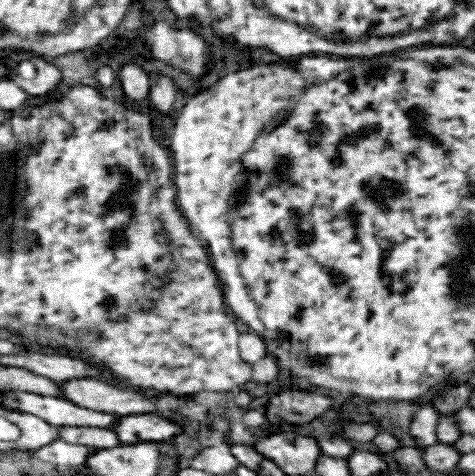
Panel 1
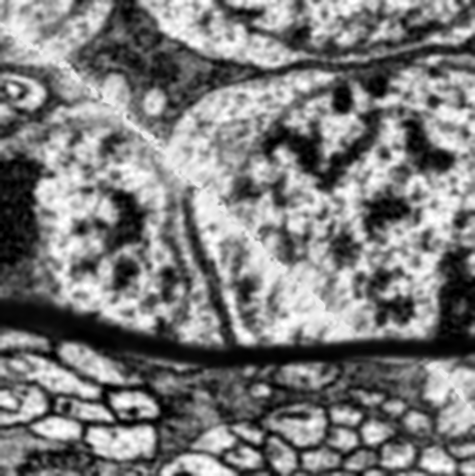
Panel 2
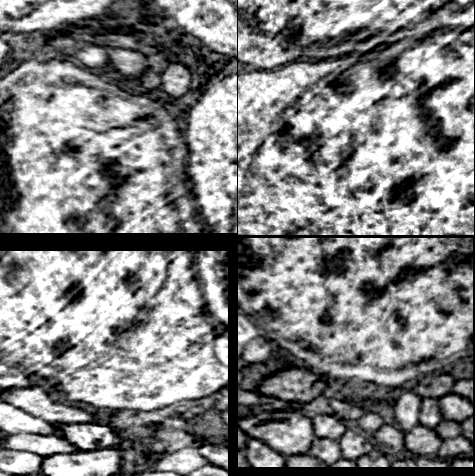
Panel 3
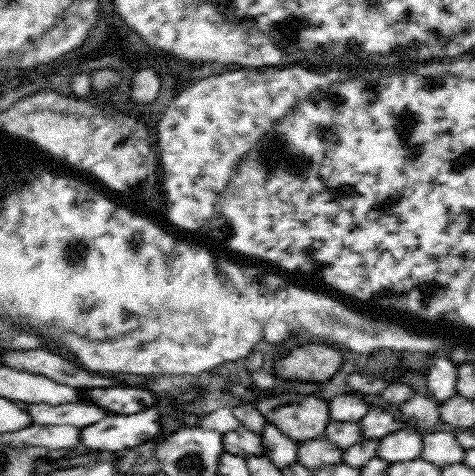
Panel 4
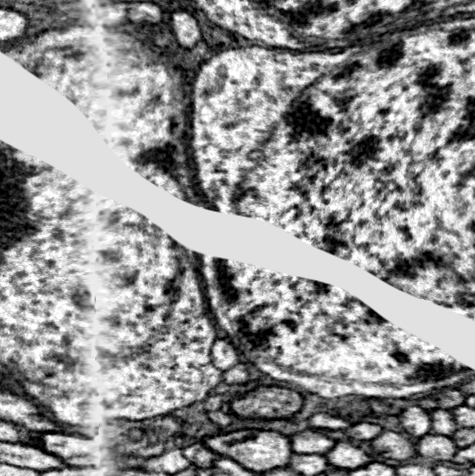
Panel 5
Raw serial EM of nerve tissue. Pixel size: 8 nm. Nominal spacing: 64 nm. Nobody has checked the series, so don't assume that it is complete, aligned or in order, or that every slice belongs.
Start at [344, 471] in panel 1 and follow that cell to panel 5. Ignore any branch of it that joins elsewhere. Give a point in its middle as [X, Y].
[311, 465]

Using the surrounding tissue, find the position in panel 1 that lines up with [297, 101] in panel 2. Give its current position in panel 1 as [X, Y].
[307, 88]

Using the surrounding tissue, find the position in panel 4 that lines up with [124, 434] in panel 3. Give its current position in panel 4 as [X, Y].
[172, 395]

